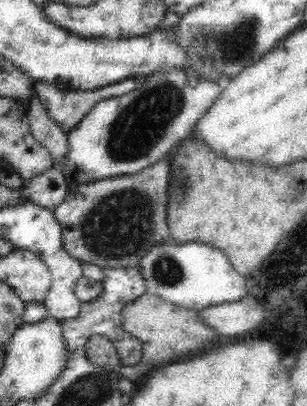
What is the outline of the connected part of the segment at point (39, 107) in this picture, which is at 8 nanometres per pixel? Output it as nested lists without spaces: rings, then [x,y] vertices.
[[[34,94],[29,100],[27,112],[30,132],[34,139],[48,149],[52,155],[53,166],[60,169],[68,162],[68,135],[62,127],[48,116],[38,95]]]

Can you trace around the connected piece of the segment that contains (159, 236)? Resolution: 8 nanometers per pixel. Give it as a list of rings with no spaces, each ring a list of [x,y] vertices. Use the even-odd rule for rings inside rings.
[[[171,153],[166,154],[156,164],[146,166],[144,170],[132,175],[124,174],[88,184],[69,182],[64,202],[53,209],[54,217],[62,227],[64,249],[80,262],[94,264],[100,268],[136,267],[152,246],[169,241],[171,235],[166,214],[170,159]]]

